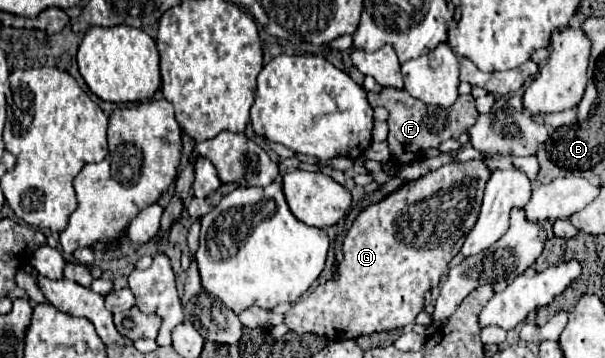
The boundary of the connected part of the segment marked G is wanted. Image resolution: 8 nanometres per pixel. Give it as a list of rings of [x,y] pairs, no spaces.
[[[470,160],[470,162],[450,162],[440,166],[434,172],[428,172],[426,176],[418,178],[418,180],[410,180],[406,186],[402,186],[402,190],[396,190],[394,194],[388,194],[384,200],[368,206],[364,212],[358,214],[358,218],[354,220],[354,224],[348,230],[348,236],[344,240],[344,260],[336,266],[336,278],[328,280],[324,284],[318,284],[308,296],[302,296],[286,314],[284,314],[284,324],[296,332],[296,334],[318,334],[324,336],[328,340],[348,340],[348,338],[358,338],[362,334],[374,334],[374,332],[384,332],[384,330],[394,330],[394,328],[404,328],[414,324],[414,318],[422,312],[424,308],[424,296],[428,290],[432,290],[434,286],[438,286],[444,270],[448,268],[448,262],[460,252],[466,236],[470,234],[470,230],[474,228],[474,222],[478,218],[480,212],[480,202],[482,202],[482,190],[486,186],[490,178],[490,170],[486,168],[486,164],[482,160]]]

